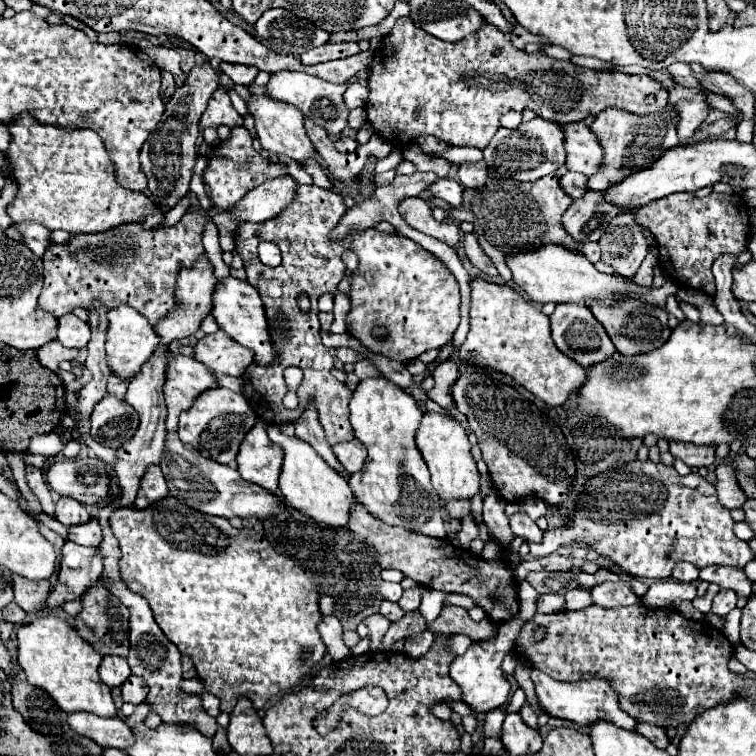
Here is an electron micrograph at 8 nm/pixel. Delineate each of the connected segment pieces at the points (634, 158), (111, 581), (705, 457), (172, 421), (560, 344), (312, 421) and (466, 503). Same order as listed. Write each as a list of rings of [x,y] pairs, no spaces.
[[[607,107],[597,115],[595,123],[591,125],[591,131],[597,135],[605,153],[599,173],[589,177],[589,189],[593,191],[601,191],[609,187],[609,183],[617,183],[619,179],[625,179],[625,175],[631,175],[637,169],[649,167],[649,163],[661,157],[659,155],[661,149],[671,149],[679,145],[677,111],[673,111],[673,107],[665,107],[649,115],[633,115],[617,107]]]
[[[105,535],[103,545],[99,547],[101,555],[103,555],[103,587],[107,587],[107,591],[111,595],[115,595],[123,605],[127,605],[129,609],[129,639],[131,639],[131,651],[129,651],[129,667],[133,675],[139,675],[147,681],[149,685],[149,695],[147,695],[147,703],[151,703],[151,711],[159,713],[163,723],[173,723],[173,725],[185,725],[185,723],[193,723],[197,725],[197,729],[205,735],[205,737],[213,737],[219,729],[217,721],[213,717],[209,717],[203,709],[201,709],[201,699],[197,695],[187,695],[179,691],[179,683],[181,683],[181,655],[177,651],[177,647],[163,635],[163,631],[157,627],[149,603],[129,591],[129,587],[125,587],[121,573],[119,573],[119,559],[121,559],[121,551],[119,551],[119,543],[115,535]]]
[[[669,441],[669,449],[671,449],[671,453],[673,453],[675,459],[681,459],[691,469],[711,467],[715,463],[715,449],[713,449],[713,445],[697,447],[693,443]]]
[[[175,355],[167,363],[165,377],[167,379],[163,385],[163,393],[169,409],[165,423],[167,431],[177,431],[179,415],[191,409],[199,393],[203,393],[209,387],[217,387],[217,381],[203,363],[185,355]]]
[[[561,303],[555,307],[551,315],[551,335],[557,349],[561,349],[567,357],[571,357],[583,367],[597,365],[615,353],[615,347],[601,323],[591,315],[587,307],[581,307],[581,303]]]
[[[307,407],[307,411],[303,413],[303,417],[295,423],[295,435],[299,439],[303,439],[305,443],[309,443],[321,457],[325,463],[329,463],[329,467],[333,471],[337,471],[339,475],[343,475],[345,479],[349,479],[349,473],[345,469],[341,469],[341,463],[337,461],[337,457],[333,455],[331,445],[325,441],[325,433],[323,427],[317,421],[317,411],[313,407]]]
[[[455,499],[453,503],[445,503],[445,509],[453,519],[463,521],[467,515],[471,515],[471,501],[469,499]]]

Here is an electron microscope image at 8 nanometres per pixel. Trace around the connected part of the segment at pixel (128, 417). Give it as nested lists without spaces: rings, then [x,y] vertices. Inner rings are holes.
[[[105,395],[95,405],[89,419],[93,439],[111,449],[119,449],[123,443],[127,443],[139,427],[137,411],[113,395]]]

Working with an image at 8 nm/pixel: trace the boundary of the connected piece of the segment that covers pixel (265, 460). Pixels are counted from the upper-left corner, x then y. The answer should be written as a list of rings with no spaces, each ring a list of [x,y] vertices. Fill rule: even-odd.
[[[257,421],[257,425],[245,435],[237,455],[237,471],[245,481],[257,483],[265,491],[275,493],[279,489],[283,451],[277,443],[269,441],[265,429],[267,423]]]

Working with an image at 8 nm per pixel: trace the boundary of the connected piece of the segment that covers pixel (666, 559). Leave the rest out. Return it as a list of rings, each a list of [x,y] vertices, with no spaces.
[[[635,459],[621,467],[593,475],[589,483],[585,483],[583,501],[575,501],[575,513],[569,517],[569,523],[559,529],[545,531],[541,543],[529,543],[529,547],[533,557],[545,557],[555,553],[561,545],[585,543],[591,545],[599,555],[619,563],[627,573],[635,577],[667,579],[671,577],[673,567],[681,561],[693,563],[699,569],[707,565],[733,565],[743,569],[755,557],[755,553],[749,549],[747,541],[735,537],[733,523],[735,521],[731,519],[729,509],[717,501],[715,485],[707,483],[699,473],[681,477],[673,467],[667,467],[661,461],[653,463],[651,459]]]

